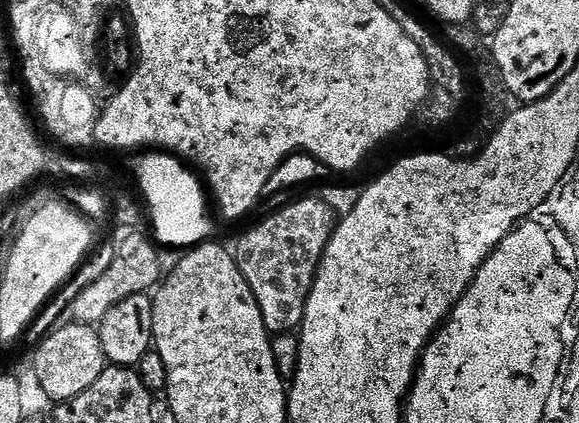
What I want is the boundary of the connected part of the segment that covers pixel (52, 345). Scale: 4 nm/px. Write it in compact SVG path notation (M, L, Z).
M67 322L53 331L39 346L31 365L35 368L39 383L52 403L68 402L93 386L97 377L107 367L104 350L96 327Z

